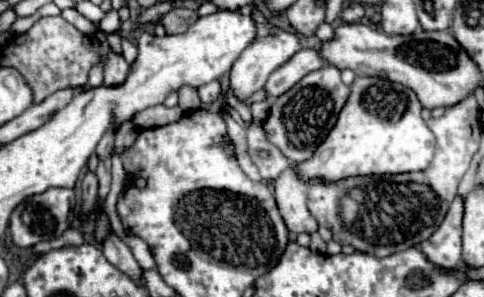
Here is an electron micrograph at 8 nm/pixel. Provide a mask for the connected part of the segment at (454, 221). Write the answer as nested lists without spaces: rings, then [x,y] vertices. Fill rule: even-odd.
[[[456,197],[454,203],[450,205],[442,225],[434,231],[434,235],[426,243],[420,243],[420,251],[438,269],[454,271],[460,267],[462,211],[464,211],[464,203],[460,197]]]

